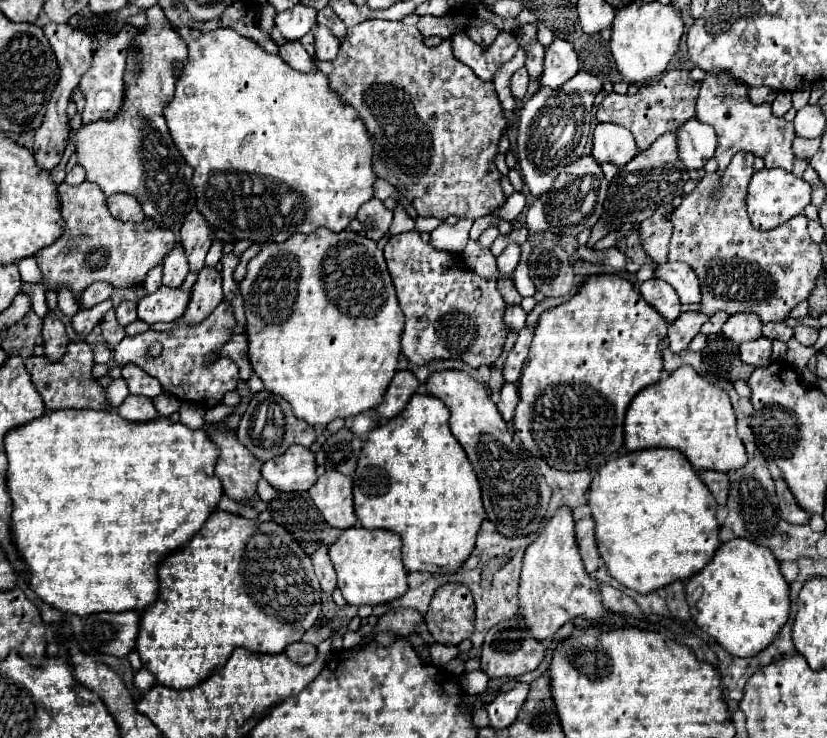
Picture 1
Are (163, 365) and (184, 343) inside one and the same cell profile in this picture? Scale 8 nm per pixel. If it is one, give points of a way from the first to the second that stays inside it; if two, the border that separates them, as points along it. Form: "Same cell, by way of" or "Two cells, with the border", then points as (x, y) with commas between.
Same cell, by way of (180, 358)

